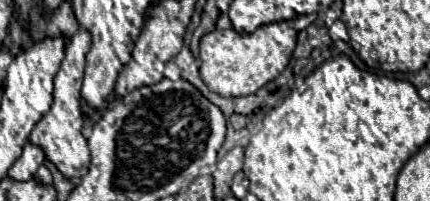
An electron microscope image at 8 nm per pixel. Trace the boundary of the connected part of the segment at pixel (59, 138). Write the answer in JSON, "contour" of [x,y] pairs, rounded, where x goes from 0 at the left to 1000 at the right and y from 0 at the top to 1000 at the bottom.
{"contour":[[[186,139],[167,189],[153,239],[153,279],[144,299],[144,328],[126,388],[126,517],[112,567],[93,587],[93,607],[79,627],[70,667],[70,706],[98,726],[107,786],[130,816],[130,836],[153,876],[153,886],[191,886],[205,856],[209,826],[209,746],[205,706],[191,667],[195,647],[195,567],[191,567],[191,378],[195,378],[195,279],[209,249],[209,159]]]}

